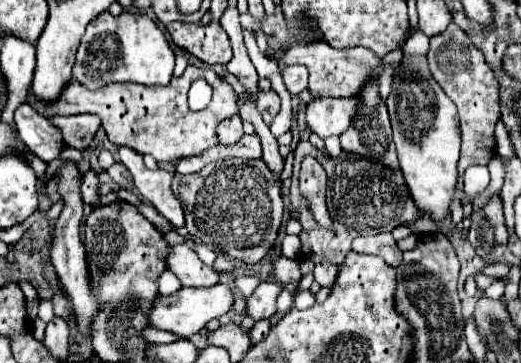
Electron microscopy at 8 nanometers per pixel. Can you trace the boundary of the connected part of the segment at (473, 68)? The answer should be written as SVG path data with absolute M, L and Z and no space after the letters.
M451 24L445 34L437 34L431 38L429 48L429 68L433 78L439 82L443 92L453 100L459 110L461 120L461 158L459 158L459 180L465 170L473 164L487 164L495 156L495 140L493 128L499 120L499 82L493 74L491 66L485 62L485 56L477 46L473 46L471 38L455 24Z

